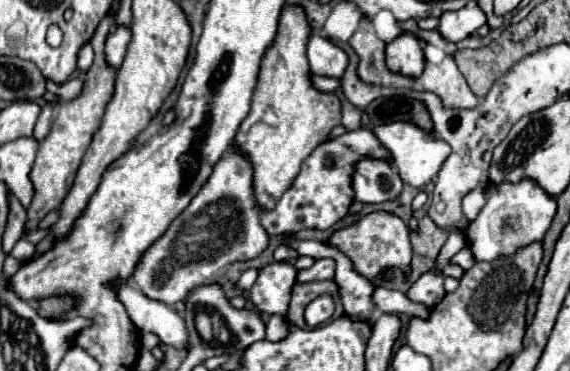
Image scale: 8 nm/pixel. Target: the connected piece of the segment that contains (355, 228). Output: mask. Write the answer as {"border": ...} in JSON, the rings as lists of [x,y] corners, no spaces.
{"border":[[[373,212],[365,218],[361,218],[357,224],[335,232],[331,236],[329,244],[343,250],[351,258],[355,270],[359,274],[363,274],[367,280],[373,280],[381,268],[399,268],[399,270],[403,270],[405,276],[411,274],[413,250],[411,250],[411,242],[409,242],[409,230],[407,230],[405,222],[397,216],[385,214],[385,212]]]}

